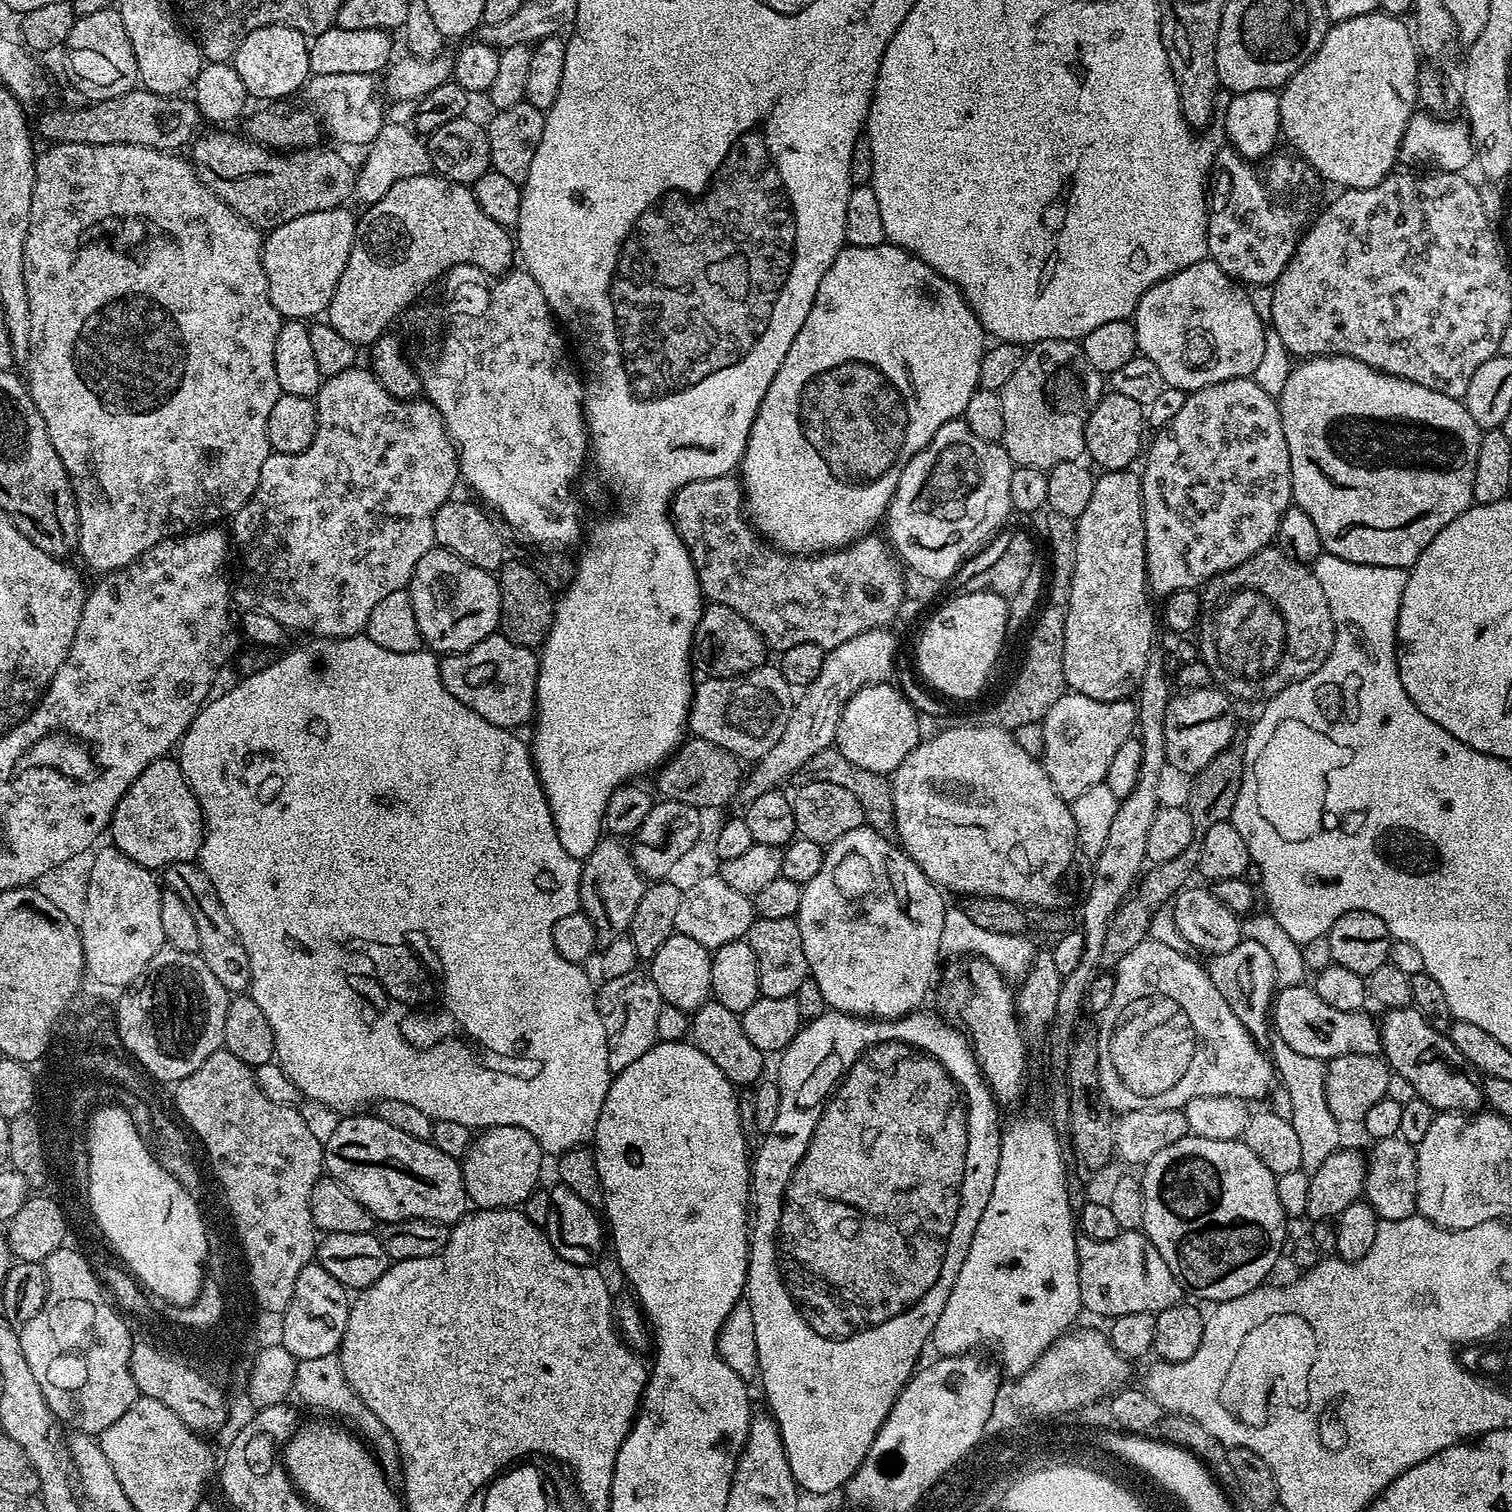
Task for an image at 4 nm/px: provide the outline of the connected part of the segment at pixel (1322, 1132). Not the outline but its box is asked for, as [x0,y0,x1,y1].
[1270,1035,1339,1174]

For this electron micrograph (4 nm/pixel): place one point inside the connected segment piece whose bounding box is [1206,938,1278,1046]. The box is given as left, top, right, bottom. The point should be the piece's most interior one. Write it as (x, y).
(1245, 976)

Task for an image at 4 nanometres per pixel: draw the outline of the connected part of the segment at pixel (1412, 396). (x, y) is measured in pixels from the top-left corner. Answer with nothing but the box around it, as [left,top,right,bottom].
[1278,356,1482,570]

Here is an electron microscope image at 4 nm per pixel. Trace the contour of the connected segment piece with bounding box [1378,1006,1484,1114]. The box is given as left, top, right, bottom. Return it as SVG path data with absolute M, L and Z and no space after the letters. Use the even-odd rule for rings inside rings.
M1411 1006L1389 1008L1383 1015L1384 1021L1381 1019L1378 1024L1383 1059L1392 1072L1400 1072L1402 1078L1411 1082L1419 1099L1437 1112L1471 1114L1484 1104L1481 1081L1470 1071L1466 1058L1458 1054L1458 1046L1454 1046L1448 1035L1434 1030L1434 1026Z

